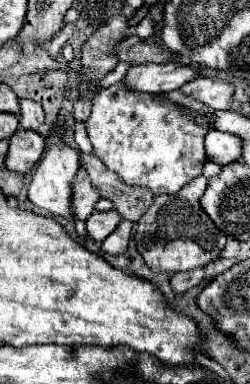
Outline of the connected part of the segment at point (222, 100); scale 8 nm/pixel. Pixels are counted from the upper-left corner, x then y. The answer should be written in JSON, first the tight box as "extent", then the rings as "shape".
{"extent":[182,77,234,111],"shape":[[[200,77],[182,87],[182,91],[204,105],[216,109],[216,111],[230,111],[234,101],[234,85],[222,79],[212,77]]]}

